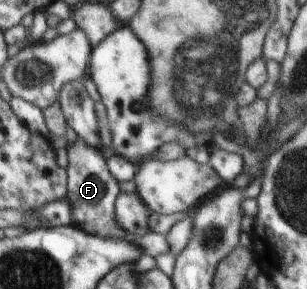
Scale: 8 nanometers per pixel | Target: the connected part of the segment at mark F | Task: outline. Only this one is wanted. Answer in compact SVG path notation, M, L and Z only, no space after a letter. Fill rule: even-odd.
M78 138L75 145L67 147L69 165L67 169L67 194L65 200L71 209L71 223L87 234L103 238L124 238L135 246L138 246L144 254L158 256L168 254L171 247L168 238L164 234L148 232L143 236L135 236L133 233L124 231L117 222L115 203L121 192L110 171L108 171L107 160L101 153L90 147L83 139Z

